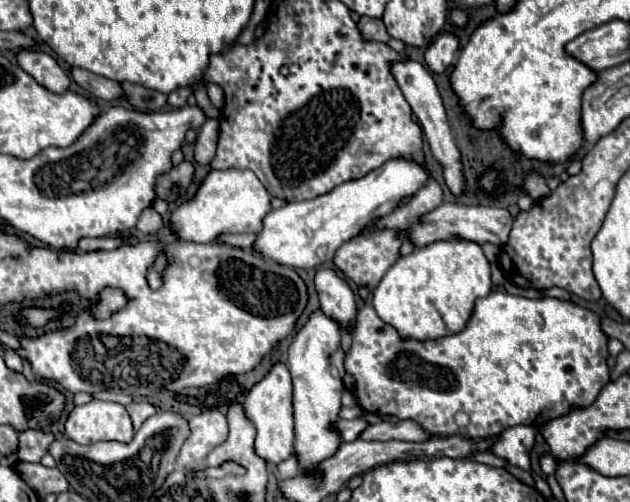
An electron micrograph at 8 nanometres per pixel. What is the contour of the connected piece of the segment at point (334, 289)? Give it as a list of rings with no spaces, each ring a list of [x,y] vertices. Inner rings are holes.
[[[319,268],[315,274],[315,290],[319,294],[321,310],[337,320],[341,328],[347,328],[355,322],[357,306],[355,294],[345,278],[337,274],[333,268]]]

